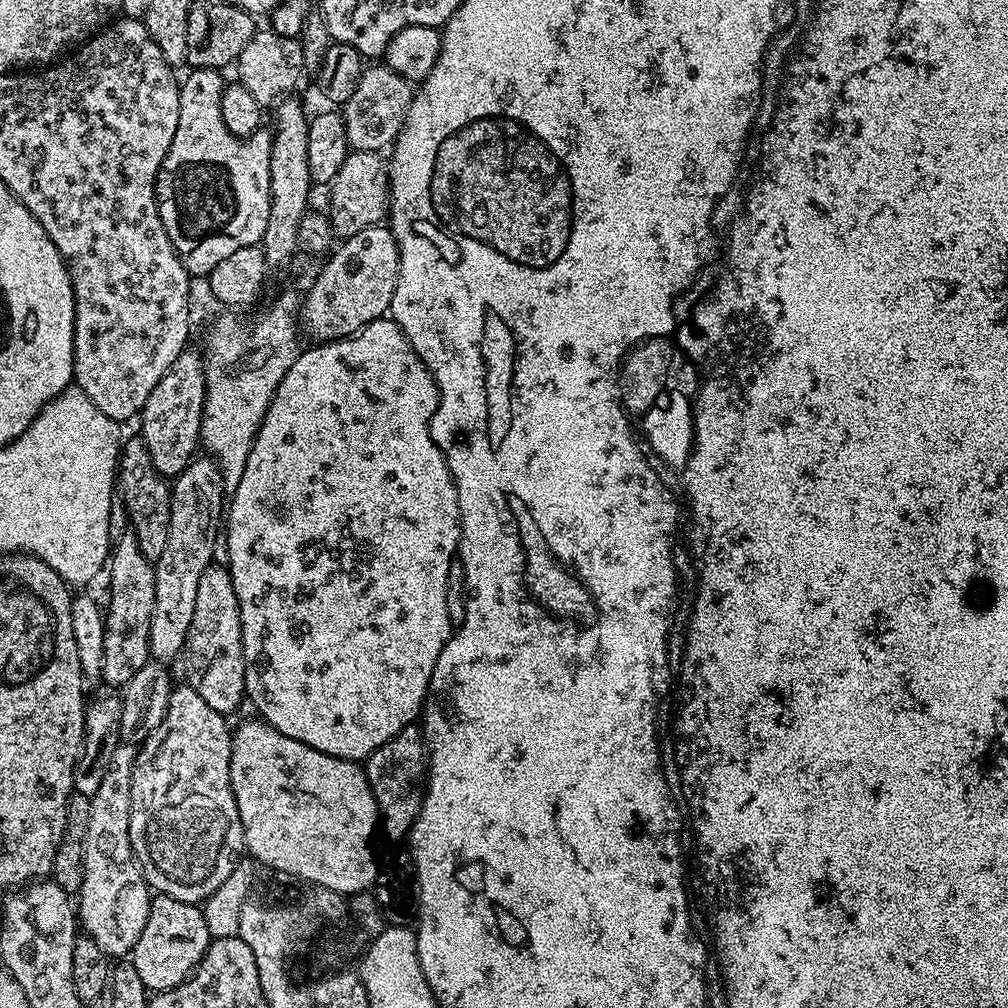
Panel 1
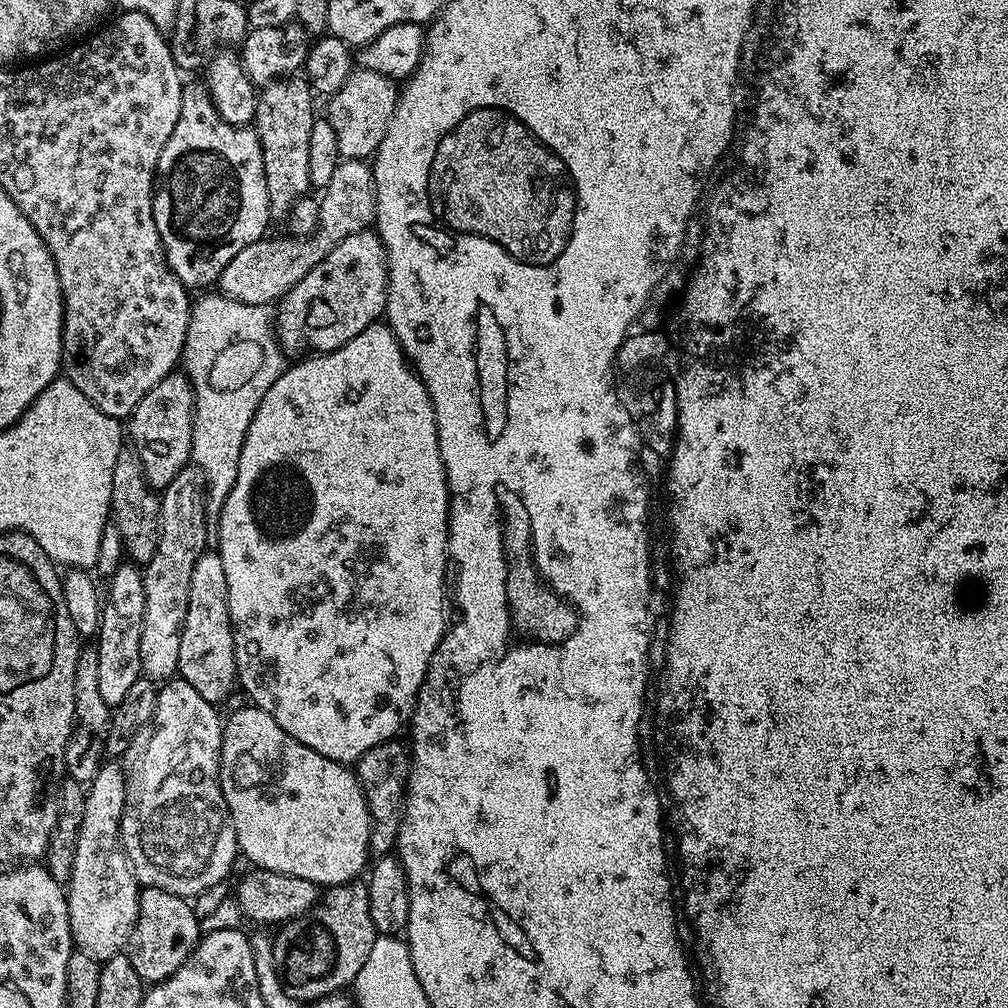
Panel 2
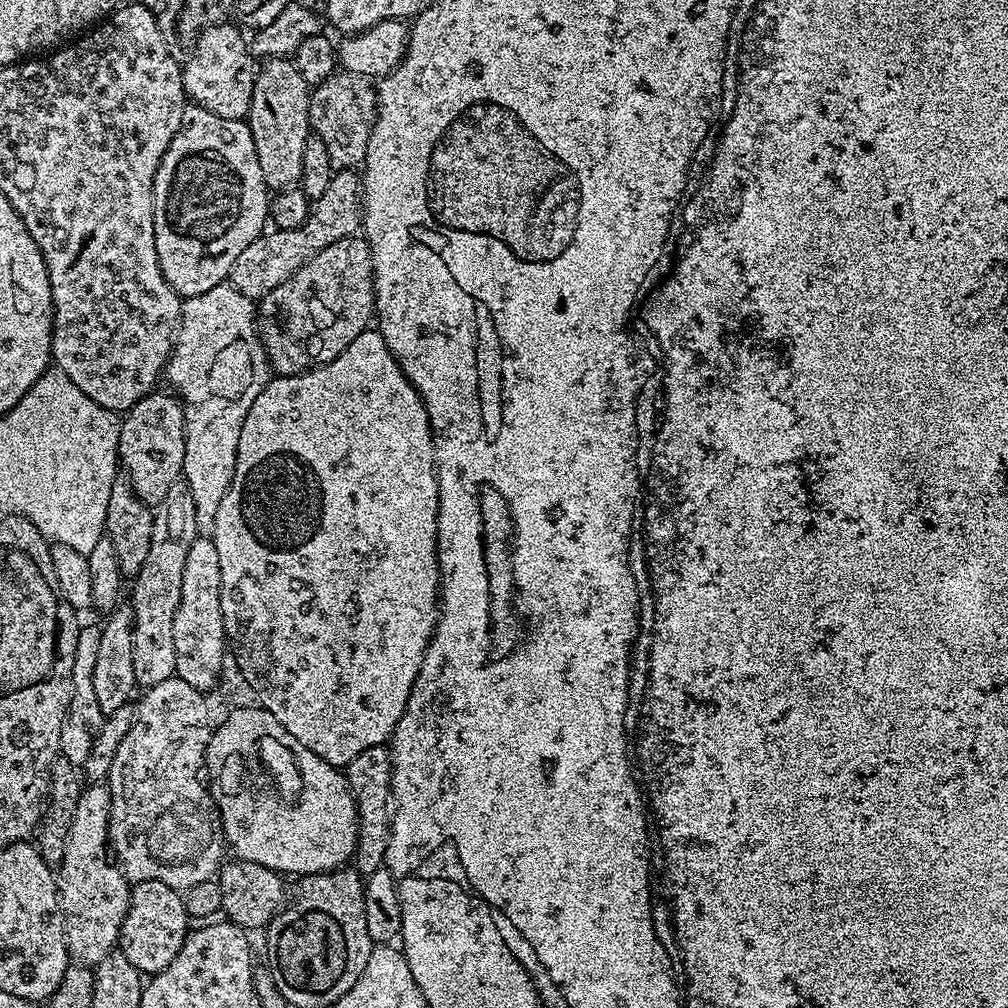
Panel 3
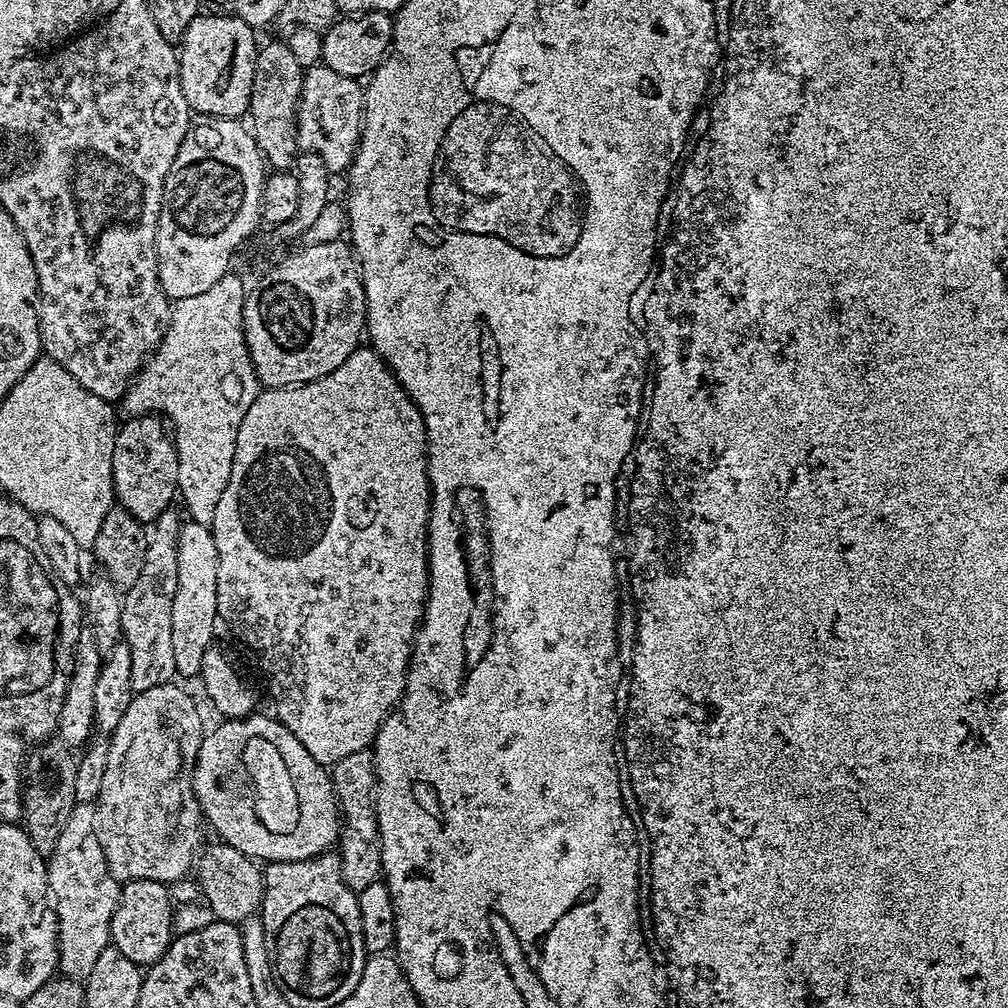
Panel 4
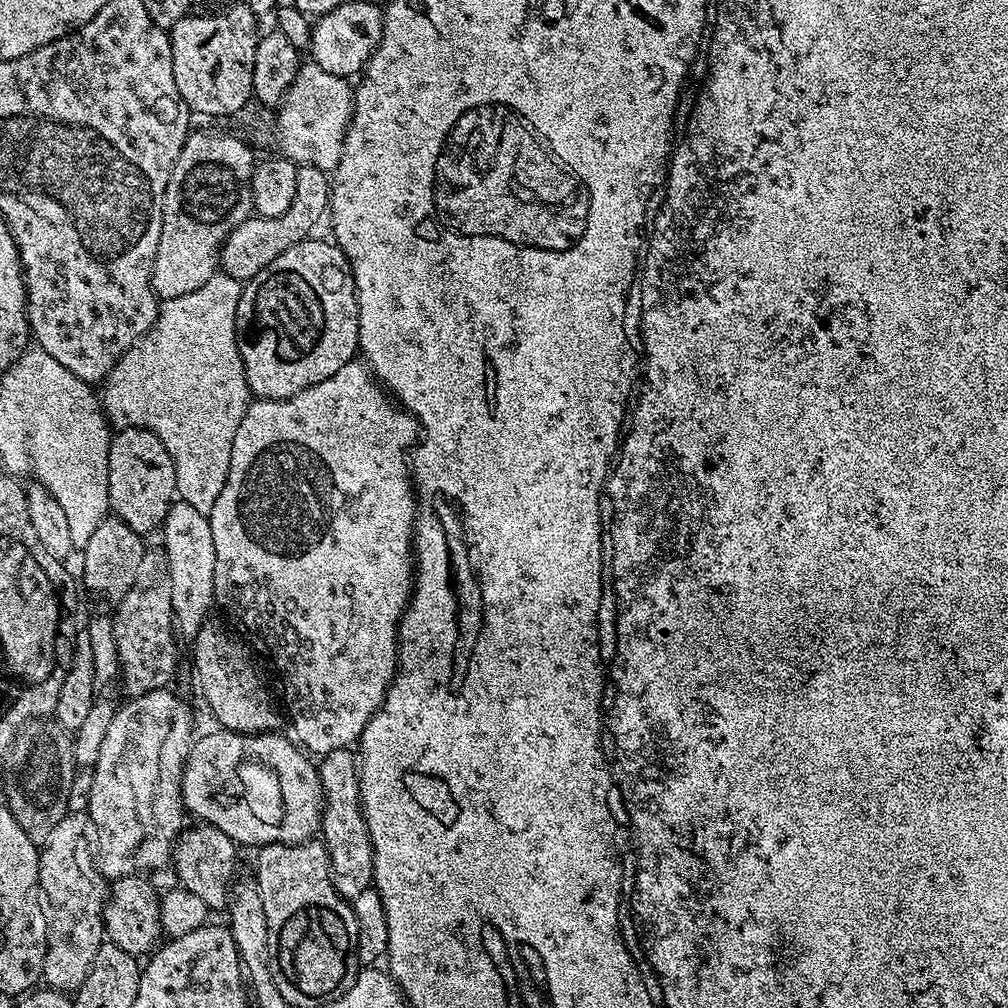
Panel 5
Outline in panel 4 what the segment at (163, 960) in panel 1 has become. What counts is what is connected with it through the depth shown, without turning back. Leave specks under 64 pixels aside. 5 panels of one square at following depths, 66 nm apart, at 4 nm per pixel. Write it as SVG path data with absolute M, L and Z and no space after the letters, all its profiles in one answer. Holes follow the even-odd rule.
M130 880L120 889L120 901L112 919L111 947L122 950L130 962L151 966L166 954L174 939L172 896L169 885L157 880Z

